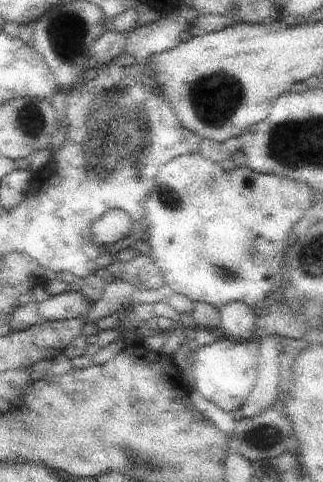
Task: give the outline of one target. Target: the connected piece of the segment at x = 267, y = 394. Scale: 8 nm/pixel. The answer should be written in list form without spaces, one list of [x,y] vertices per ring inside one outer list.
[[[267,335],[260,341],[260,357],[257,369],[257,383],[249,398],[241,407],[244,417],[258,417],[275,403],[280,383],[281,337]]]

